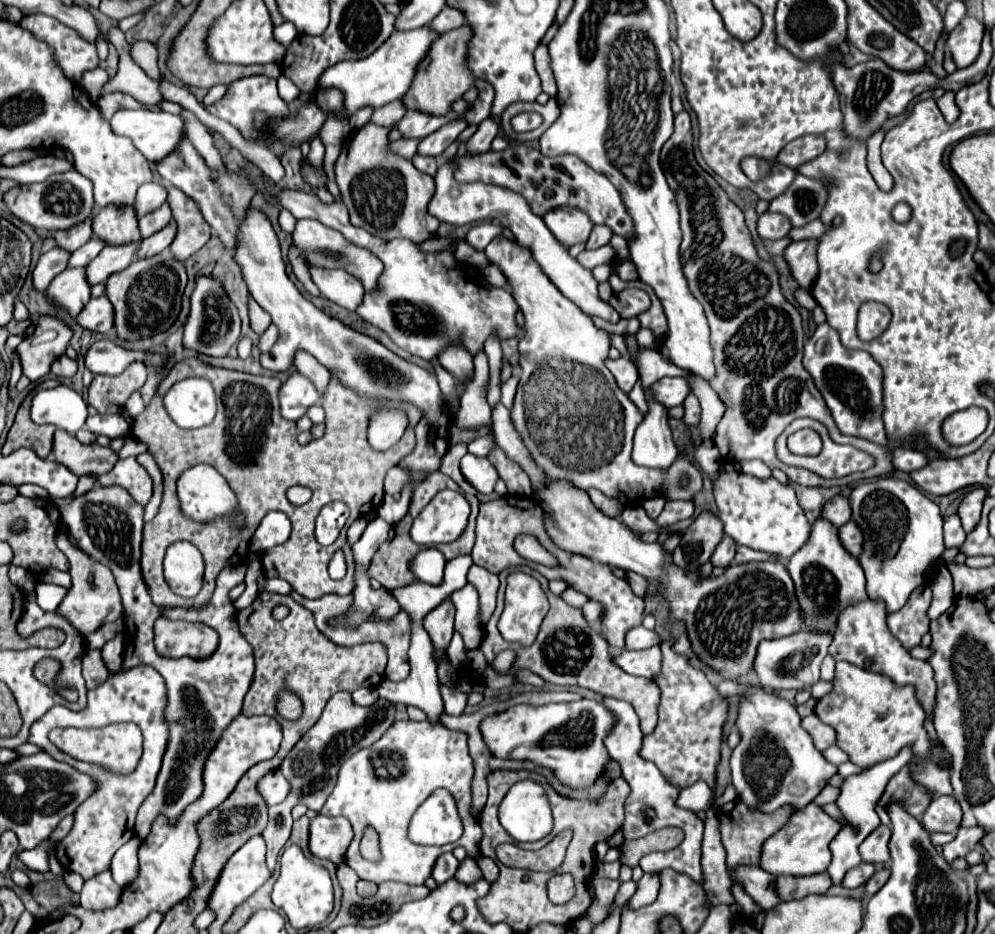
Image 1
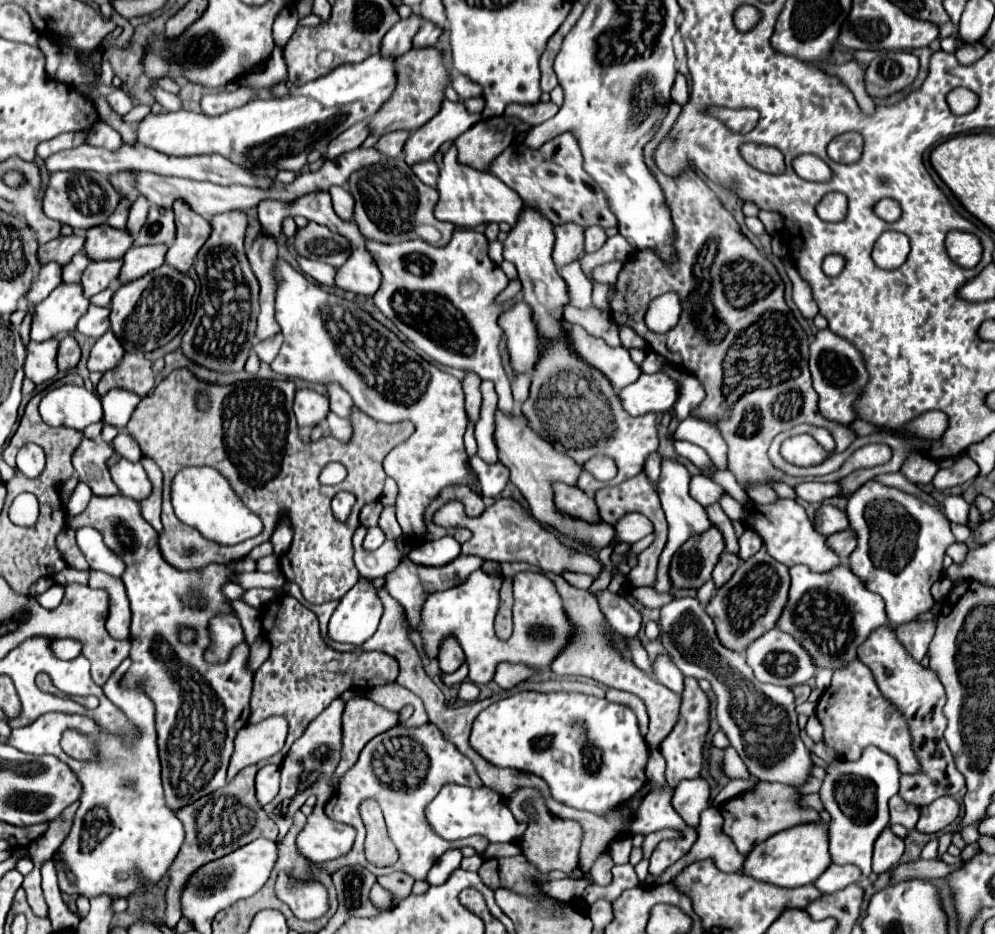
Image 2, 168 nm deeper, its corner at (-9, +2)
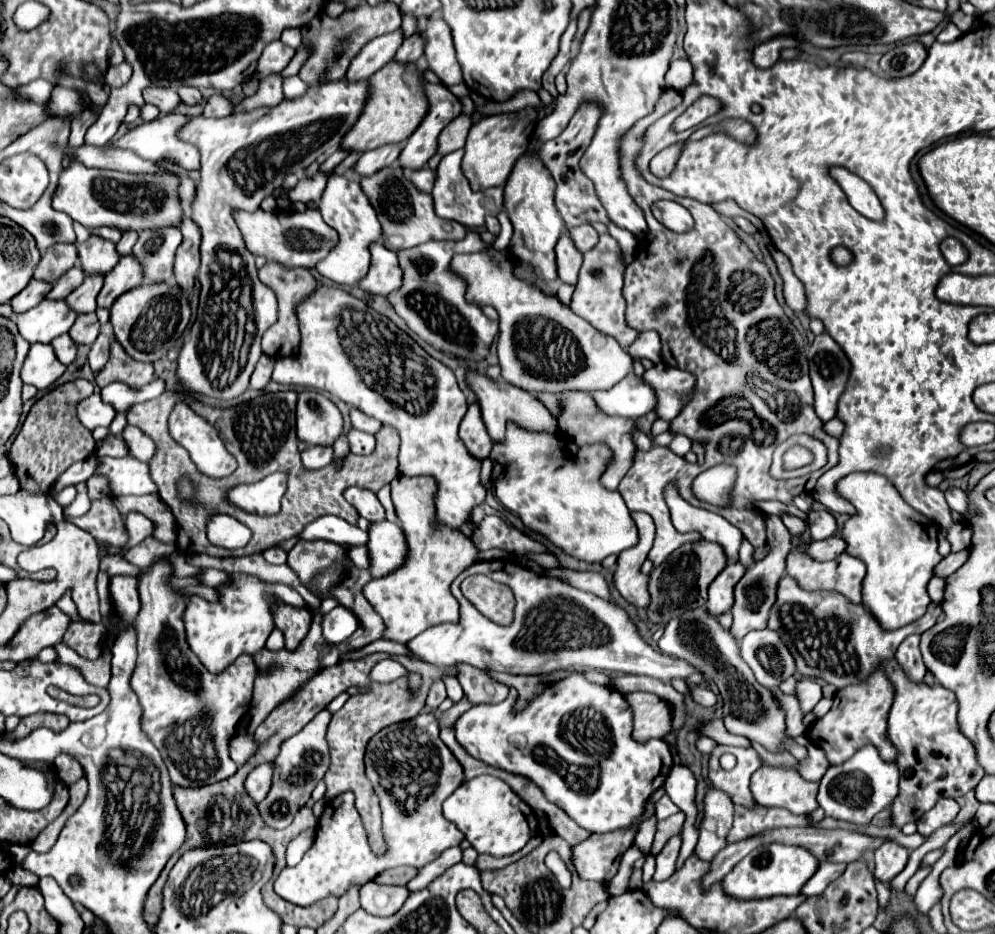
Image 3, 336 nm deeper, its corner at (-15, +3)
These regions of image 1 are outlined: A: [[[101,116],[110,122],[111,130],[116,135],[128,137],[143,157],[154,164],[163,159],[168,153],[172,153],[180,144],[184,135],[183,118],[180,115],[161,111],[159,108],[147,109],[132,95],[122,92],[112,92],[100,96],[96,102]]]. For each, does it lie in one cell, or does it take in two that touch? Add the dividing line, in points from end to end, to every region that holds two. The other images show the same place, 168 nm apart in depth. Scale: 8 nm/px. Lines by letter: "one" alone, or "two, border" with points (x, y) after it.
A: two, border (144, 108), (120, 108), (111, 116), (110, 120)

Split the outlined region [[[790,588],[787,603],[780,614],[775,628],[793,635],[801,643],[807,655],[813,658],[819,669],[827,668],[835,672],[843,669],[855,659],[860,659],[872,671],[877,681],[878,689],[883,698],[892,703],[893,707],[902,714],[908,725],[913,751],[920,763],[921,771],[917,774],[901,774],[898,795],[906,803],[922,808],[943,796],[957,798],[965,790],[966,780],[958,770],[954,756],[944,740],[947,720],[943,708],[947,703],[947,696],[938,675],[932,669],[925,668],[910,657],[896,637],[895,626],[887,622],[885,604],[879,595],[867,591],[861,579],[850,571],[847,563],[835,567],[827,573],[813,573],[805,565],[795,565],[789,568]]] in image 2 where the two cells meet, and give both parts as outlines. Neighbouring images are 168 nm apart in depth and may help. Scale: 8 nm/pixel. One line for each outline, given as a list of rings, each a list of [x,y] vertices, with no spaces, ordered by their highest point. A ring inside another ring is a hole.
[[[847,563],[827,573],[813,573],[805,565],[789,568],[790,588],[787,603],[775,628],[793,635],[819,669],[835,672],[857,659],[857,649],[879,627],[895,630],[887,622],[885,604],[879,595],[867,591]]]
[[[879,627],[871,633],[863,645],[858,647],[857,658],[864,665],[867,665],[872,674],[874,674],[874,679],[877,681],[878,689],[881,691],[883,698],[892,703],[892,706],[896,707],[896,710],[904,717],[909,728],[913,751],[920,763],[921,771],[919,773],[901,774],[898,790],[899,797],[902,797],[906,803],[922,808],[930,805],[939,797],[950,796],[957,798],[962,795],[965,790],[966,780],[958,770],[954,756],[952,756],[950,748],[948,748],[946,740],[944,740],[943,733],[946,730],[947,720],[944,716],[943,708],[946,706],[947,696],[938,675],[932,669],[925,668],[920,665],[921,663],[917,663],[915,659],[912,659],[908,651],[898,641],[895,630],[888,627]]]

